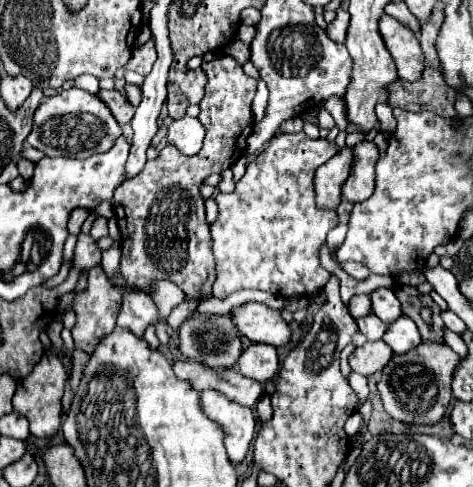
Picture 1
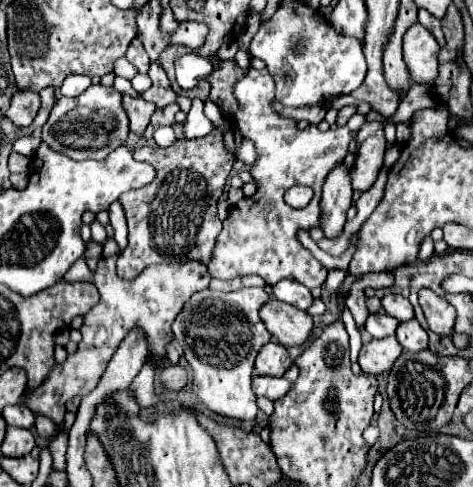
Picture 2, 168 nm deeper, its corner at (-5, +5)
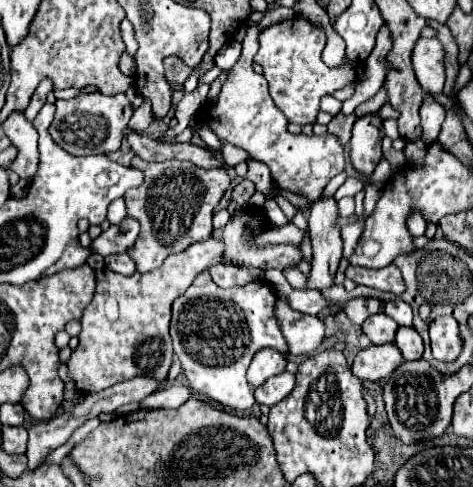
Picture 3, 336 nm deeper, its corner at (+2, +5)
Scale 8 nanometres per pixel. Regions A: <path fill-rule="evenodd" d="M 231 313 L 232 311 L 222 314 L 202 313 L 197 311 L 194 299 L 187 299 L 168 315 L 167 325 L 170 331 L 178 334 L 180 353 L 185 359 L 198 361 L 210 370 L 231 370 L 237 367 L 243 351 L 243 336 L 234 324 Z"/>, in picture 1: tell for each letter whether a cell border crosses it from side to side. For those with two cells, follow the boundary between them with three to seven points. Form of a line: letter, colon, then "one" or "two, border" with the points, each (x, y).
A: two, border (196, 311), (194, 310), (176, 328), (176, 331)

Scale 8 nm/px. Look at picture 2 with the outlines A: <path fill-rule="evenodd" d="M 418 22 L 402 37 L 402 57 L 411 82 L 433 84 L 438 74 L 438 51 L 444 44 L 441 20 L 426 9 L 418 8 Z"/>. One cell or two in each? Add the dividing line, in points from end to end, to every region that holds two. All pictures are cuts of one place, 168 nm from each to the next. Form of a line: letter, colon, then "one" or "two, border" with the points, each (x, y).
A: two, border (418, 23), (422, 24), (441, 44)

